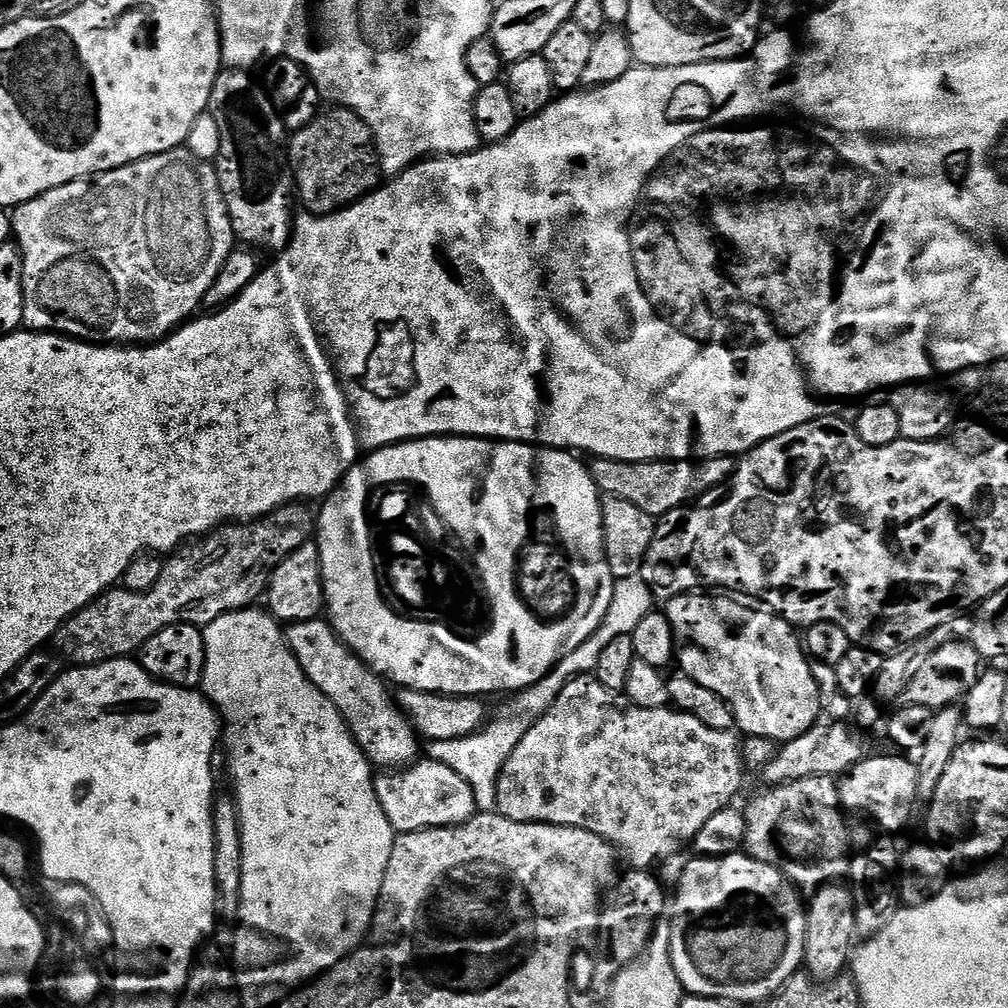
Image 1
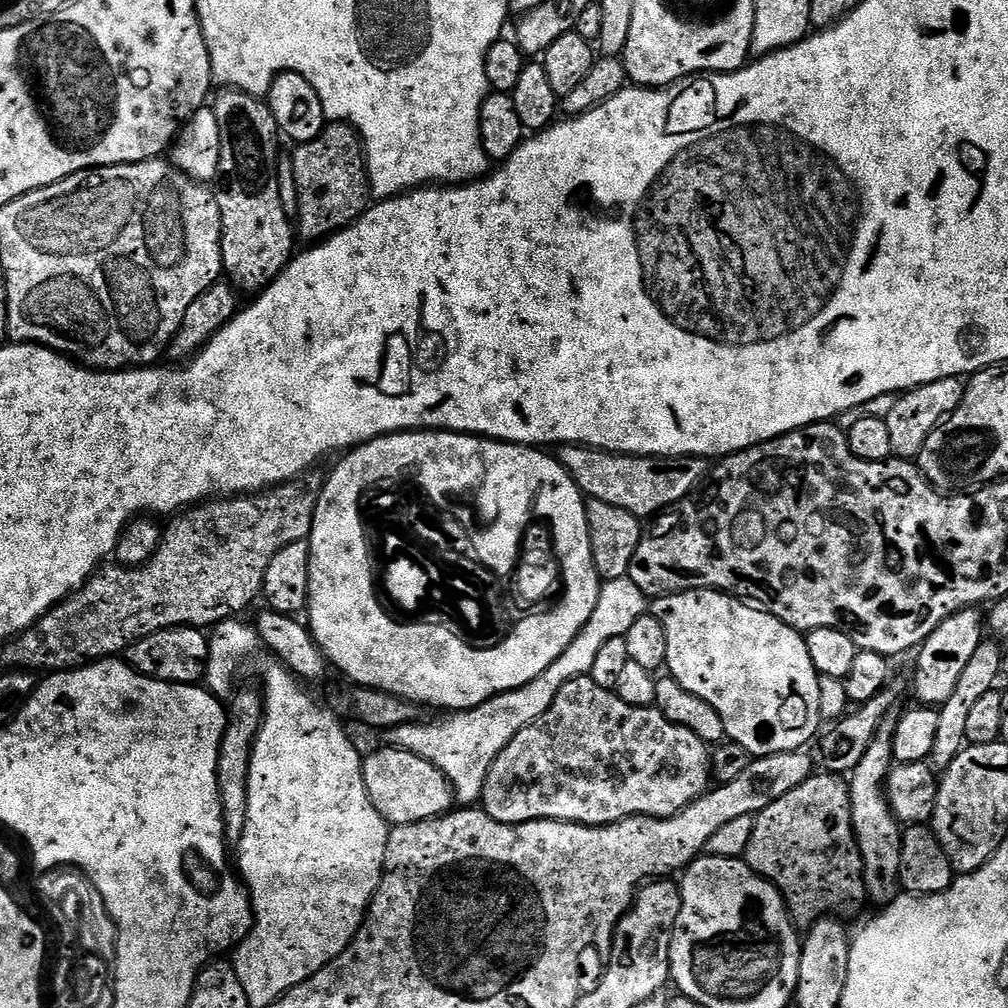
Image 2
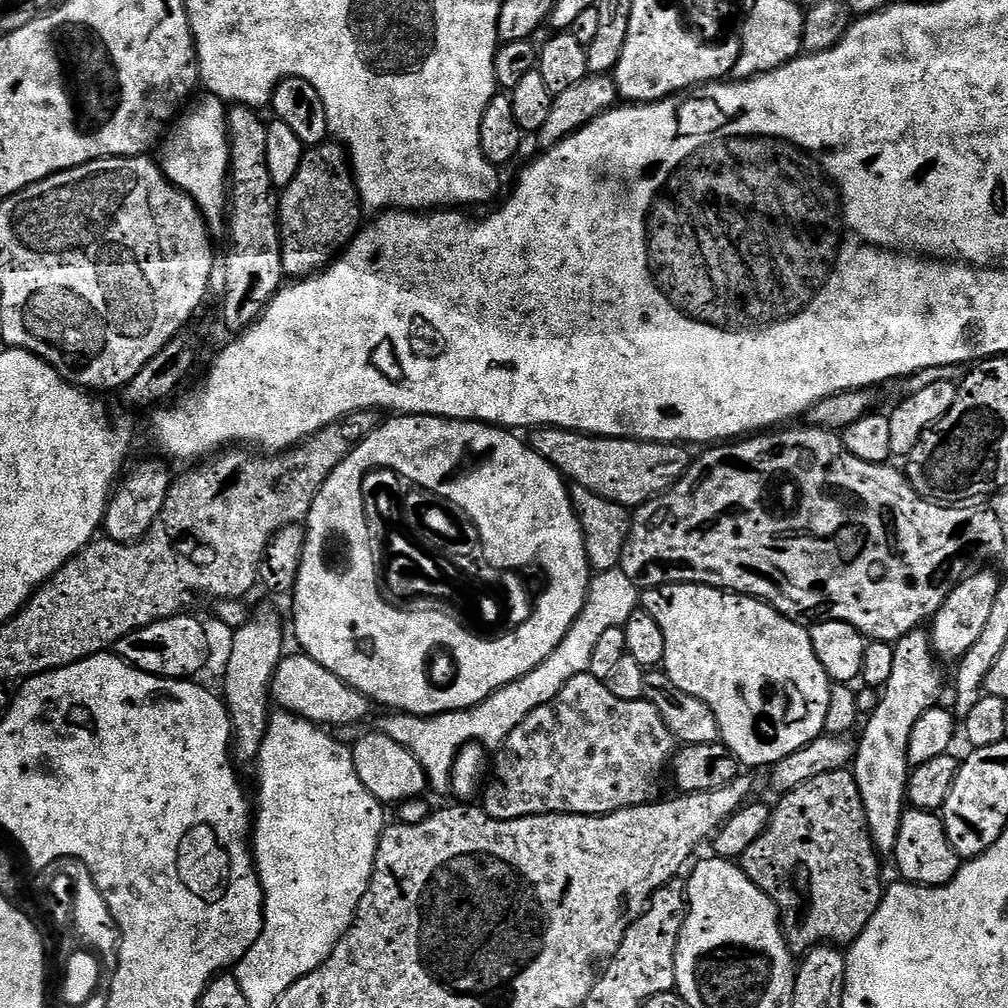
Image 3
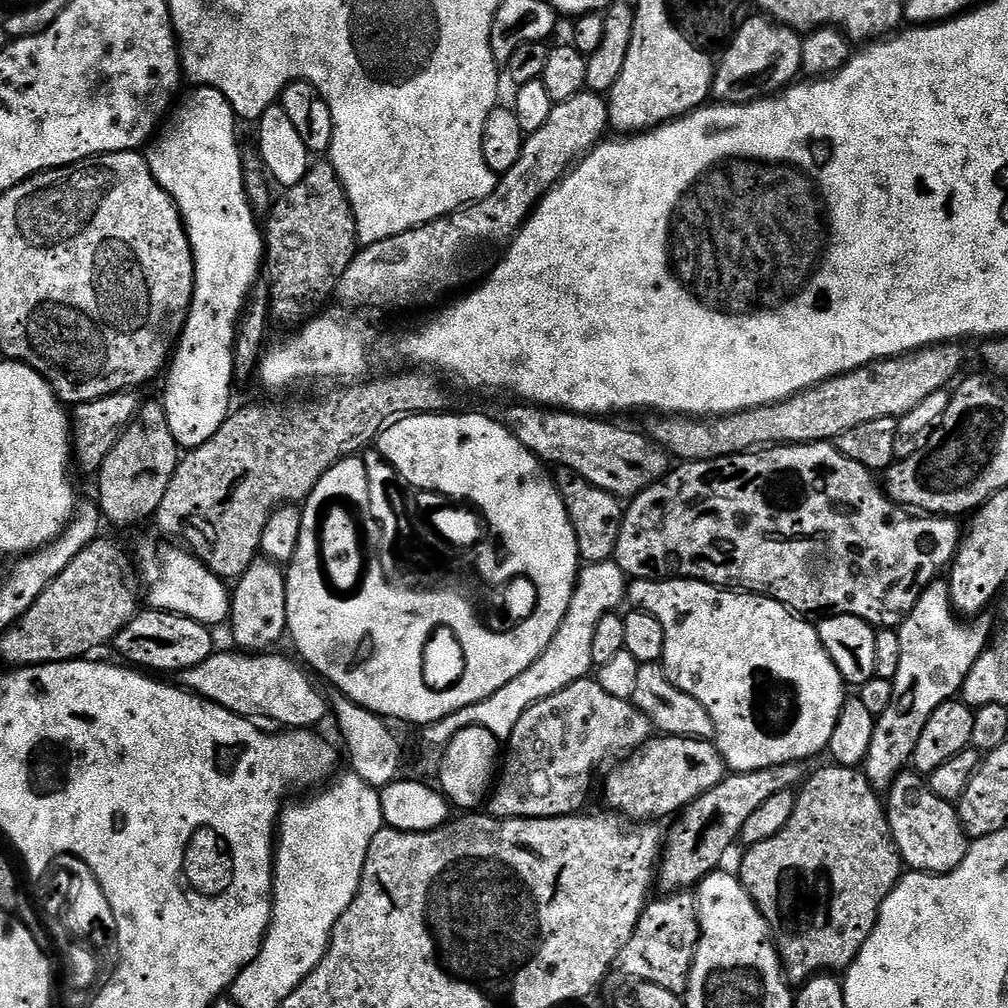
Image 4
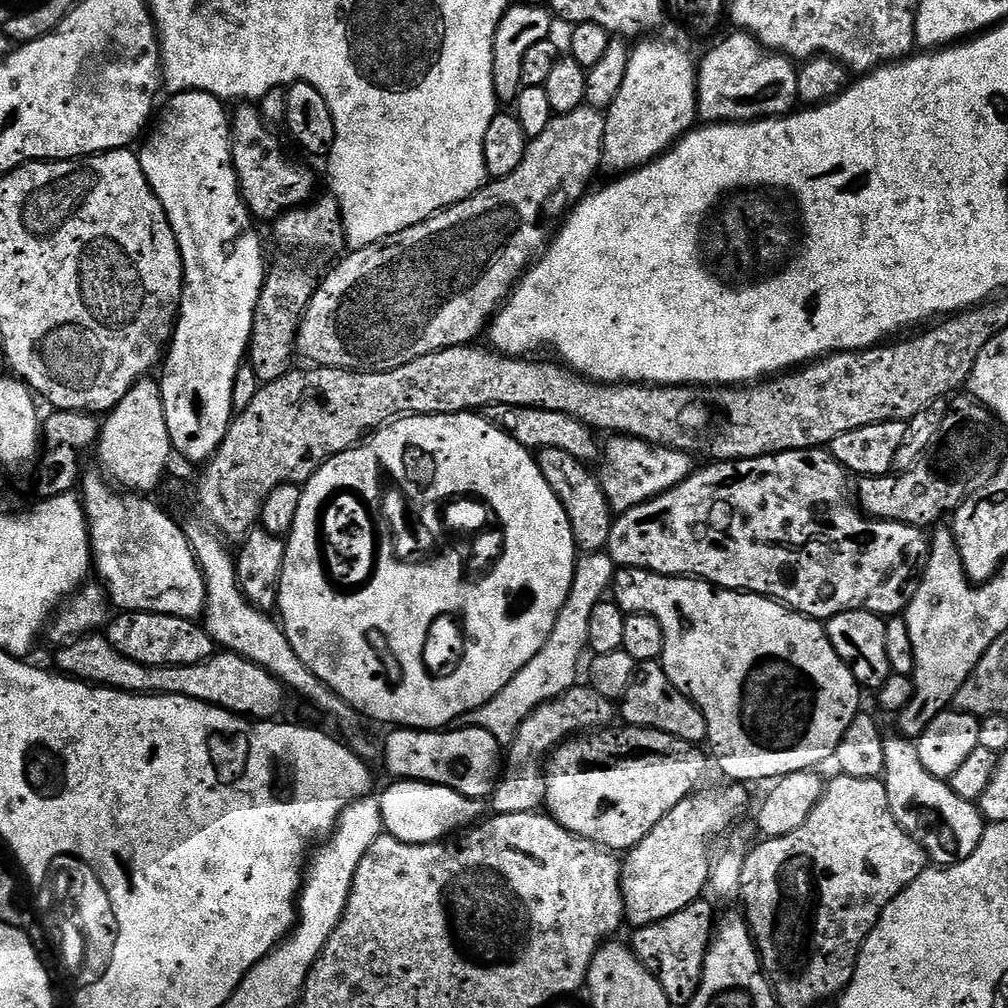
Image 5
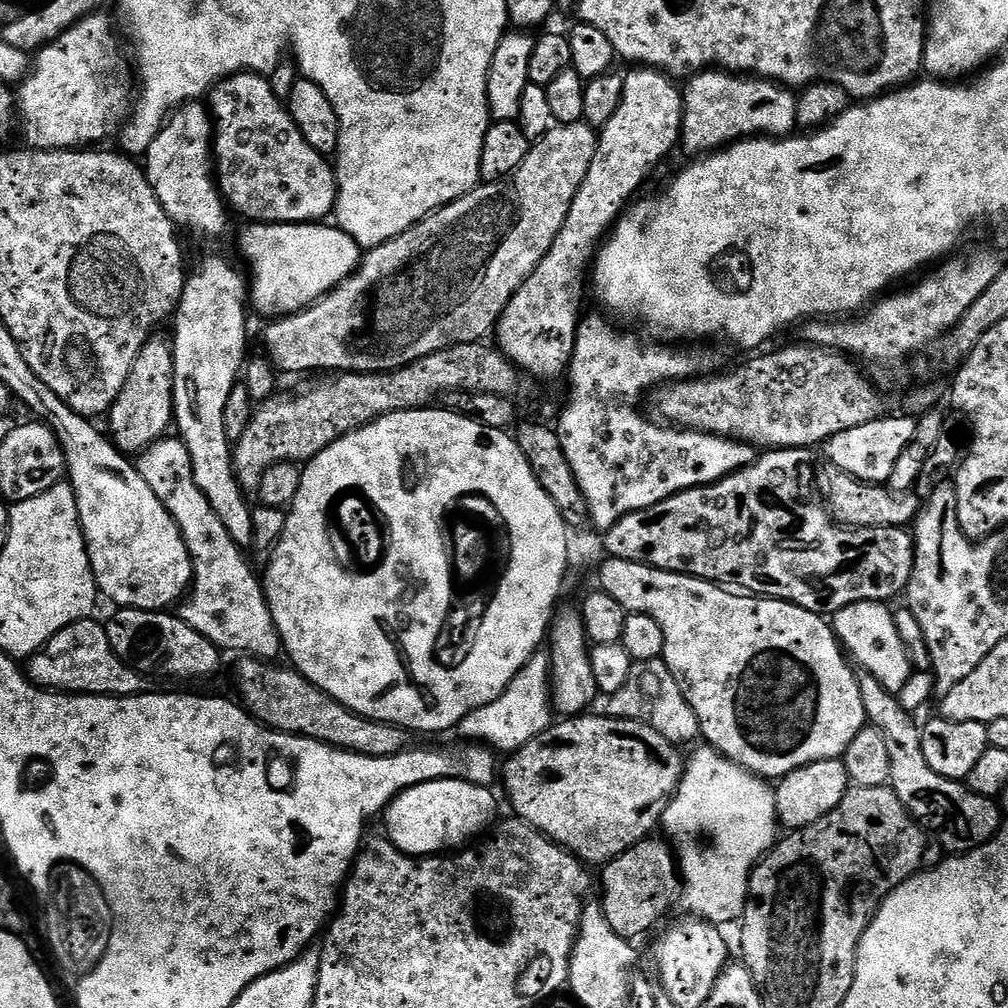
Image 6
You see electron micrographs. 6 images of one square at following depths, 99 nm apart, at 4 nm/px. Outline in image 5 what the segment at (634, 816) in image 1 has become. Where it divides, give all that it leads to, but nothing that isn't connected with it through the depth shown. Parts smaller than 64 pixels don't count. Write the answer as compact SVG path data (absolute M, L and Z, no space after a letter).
M591 686L574 687L557 700L551 700L534 709L522 722L511 744L507 745L500 779L490 797L491 811L496 814L537 811L544 804L546 757L555 752L565 740L571 740L577 734L607 729L617 716L613 701L602 698L602 694L598 694Z

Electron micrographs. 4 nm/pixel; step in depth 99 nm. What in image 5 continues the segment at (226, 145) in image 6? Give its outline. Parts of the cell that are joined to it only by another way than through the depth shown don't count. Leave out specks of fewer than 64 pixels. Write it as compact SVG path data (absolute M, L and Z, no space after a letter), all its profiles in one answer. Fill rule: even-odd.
M240 106L231 117L232 165L240 179L240 197L257 221L275 221L283 212L298 208L313 199L317 191L316 180L308 168L288 157L284 144L275 136L273 129L265 124L259 107ZM313 191L313 192L312 192Z

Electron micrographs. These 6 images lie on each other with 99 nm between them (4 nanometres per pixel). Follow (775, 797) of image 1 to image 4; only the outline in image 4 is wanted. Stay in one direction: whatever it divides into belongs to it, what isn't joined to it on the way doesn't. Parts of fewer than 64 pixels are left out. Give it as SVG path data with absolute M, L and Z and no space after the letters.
M839 766L831 767L818 769L813 776L811 773L803 781L802 787L796 792L796 805L794 806L794 814L790 814L790 822L786 822L786 826L781 832L774 834L774 838L751 845L745 851L748 853L741 858L740 869L738 869L742 886L748 891L750 898L758 906L762 918L766 918L768 934L772 937L772 945L776 947L776 953L780 956L780 967L783 968L785 977L796 986L821 974L843 973L853 964L856 960L856 955L862 950L866 938L870 938L870 934L878 922L878 914L880 913L882 902L886 902L890 890L894 890L894 886L902 875L900 852L896 848L896 843L892 841L892 831L888 825L885 801L881 797L880 800L876 797L879 796L877 789L872 787L863 771Z

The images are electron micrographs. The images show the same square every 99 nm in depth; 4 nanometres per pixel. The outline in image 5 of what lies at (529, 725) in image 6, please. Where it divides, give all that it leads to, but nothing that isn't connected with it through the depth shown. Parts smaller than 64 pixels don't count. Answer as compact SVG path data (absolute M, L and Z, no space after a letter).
M607 551L590 552L577 559L570 594L566 598L566 602L562 602L562 610L558 610L558 622L554 622L554 630L550 630L550 638L546 638L542 650L538 650L538 654L534 658L530 658L530 662L526 662L526 666L522 666L522 670L518 670L518 674L514 674L514 678L510 678L510 682L506 682L506 686L502 686L498 695L490 698L490 702L486 702L482 707L475 708L473 712L468 712L462 717L463 723L467 727L486 730L490 734L494 734L494 738L501 746L507 746L516 737L516 732L522 726L524 719L534 709L551 700L557 700L562 694L577 687L576 671L580 668L580 659L588 652L590 614L594 611L594 606L598 606L598 602L609 595L617 567L618 565L608 557Z

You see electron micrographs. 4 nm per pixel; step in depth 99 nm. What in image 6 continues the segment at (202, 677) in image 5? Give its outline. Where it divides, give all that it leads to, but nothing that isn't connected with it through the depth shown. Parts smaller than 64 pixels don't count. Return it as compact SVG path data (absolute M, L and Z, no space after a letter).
M96 618L79 620L54 634L54 638L27 661L26 675L37 688L82 696L139 696L150 688L141 673L123 664L118 654L114 654L108 629Z

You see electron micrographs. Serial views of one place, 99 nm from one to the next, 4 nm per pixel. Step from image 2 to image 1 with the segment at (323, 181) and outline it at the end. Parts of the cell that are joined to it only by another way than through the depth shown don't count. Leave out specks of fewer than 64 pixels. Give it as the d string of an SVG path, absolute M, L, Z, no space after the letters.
M328 106L323 110L316 113L316 117L310 121L306 126L295 129L291 133L290 139L286 144L286 164L290 169L291 179L294 181L294 192L300 200L304 203L304 212L319 216L321 218L331 217L333 212L339 212L343 209L349 208L351 204L355 204L356 201L361 200L362 197L367 196L376 191L382 183L382 173L380 170L380 159L376 157L376 145L372 139L372 131L370 126L366 126L366 122L362 118L358 118L358 114L354 114L348 108L342 108L339 106Z

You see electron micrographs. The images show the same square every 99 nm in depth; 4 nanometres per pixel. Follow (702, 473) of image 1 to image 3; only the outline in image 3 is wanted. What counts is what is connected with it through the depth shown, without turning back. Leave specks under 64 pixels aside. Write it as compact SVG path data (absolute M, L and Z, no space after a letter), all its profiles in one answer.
M538 428L531 433L530 447L535 450L550 466L560 471L565 481L586 486L594 494L606 498L610 502L618 502L623 508L635 510L641 508L646 502L664 495L675 486L686 474L692 464L694 456L685 445L659 444L645 440L623 440L609 436L587 436L584 432L571 432L565 428Z

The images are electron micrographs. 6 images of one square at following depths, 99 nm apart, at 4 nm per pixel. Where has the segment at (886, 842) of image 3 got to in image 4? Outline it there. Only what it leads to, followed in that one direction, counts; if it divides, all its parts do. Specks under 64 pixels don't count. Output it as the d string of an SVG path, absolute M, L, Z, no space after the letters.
M937 578L908 611L908 617L898 631L902 659L898 661L898 674L892 681L892 701L886 712L876 717L874 738L870 740L868 757L862 765L864 775L877 790L891 788L892 781L909 767L914 746L918 746L918 738L922 738L930 714L934 714L938 706L961 695L966 674L970 674L974 662L978 662L985 648L989 647L992 620L988 614L981 614L971 622L958 619L947 583Z

